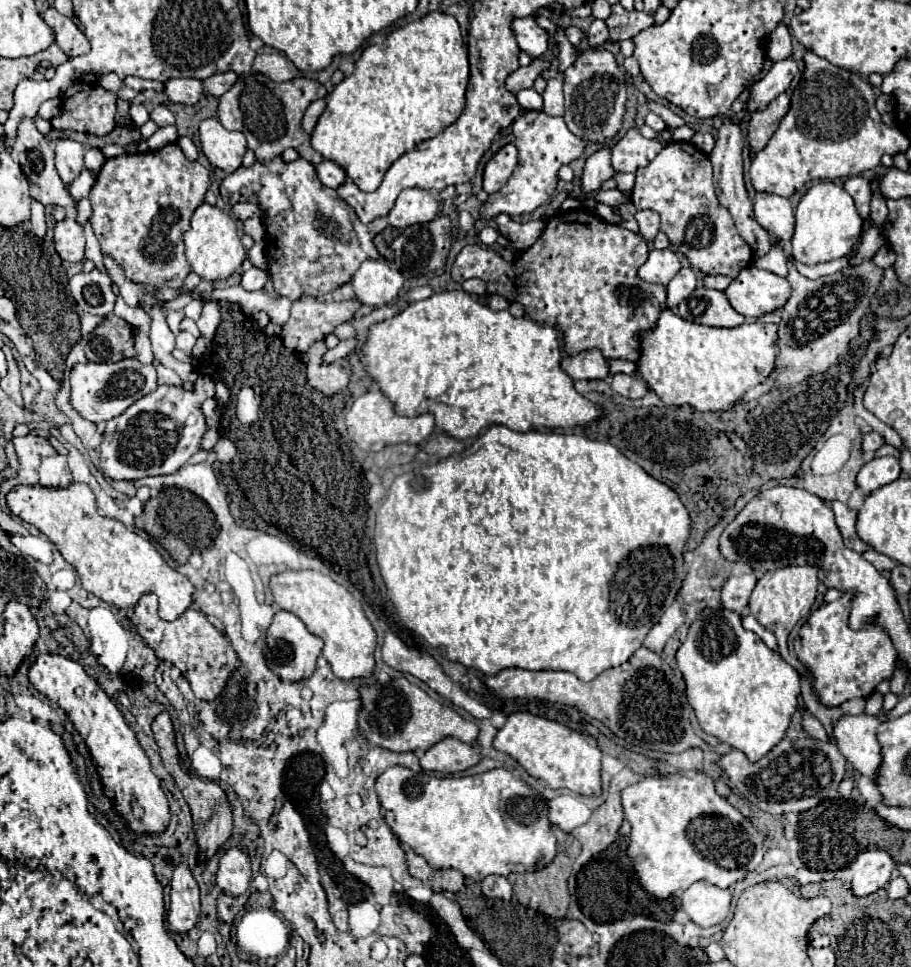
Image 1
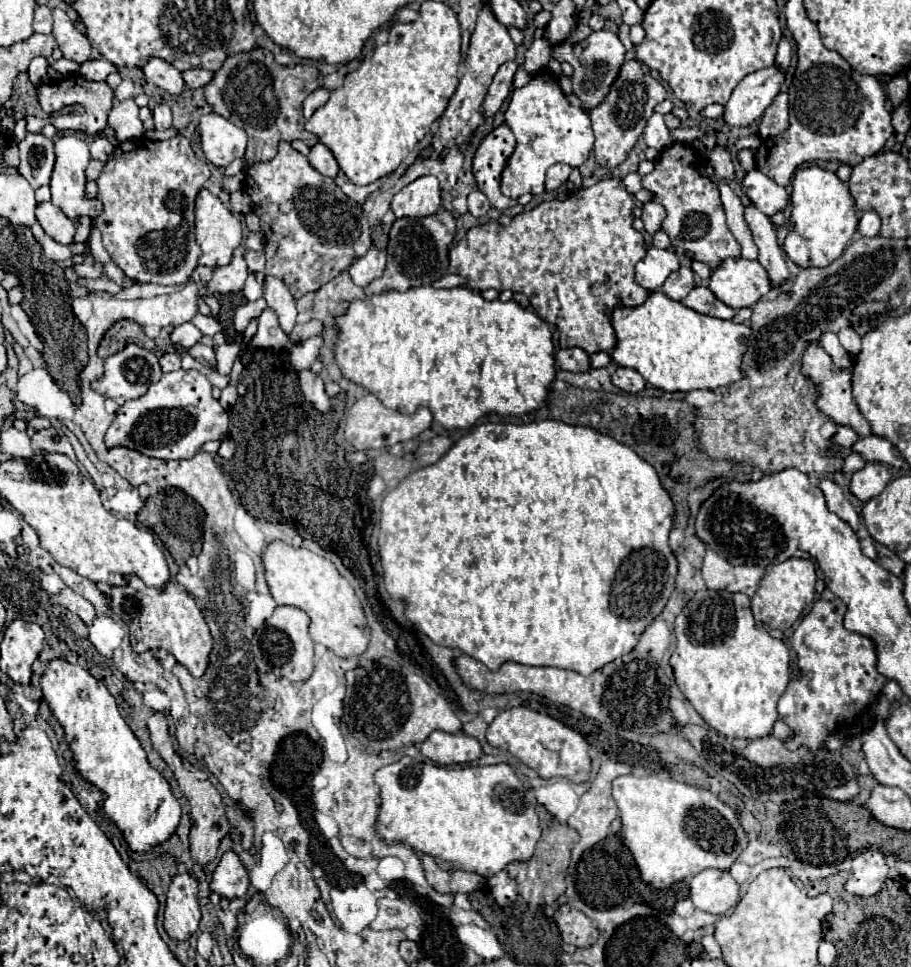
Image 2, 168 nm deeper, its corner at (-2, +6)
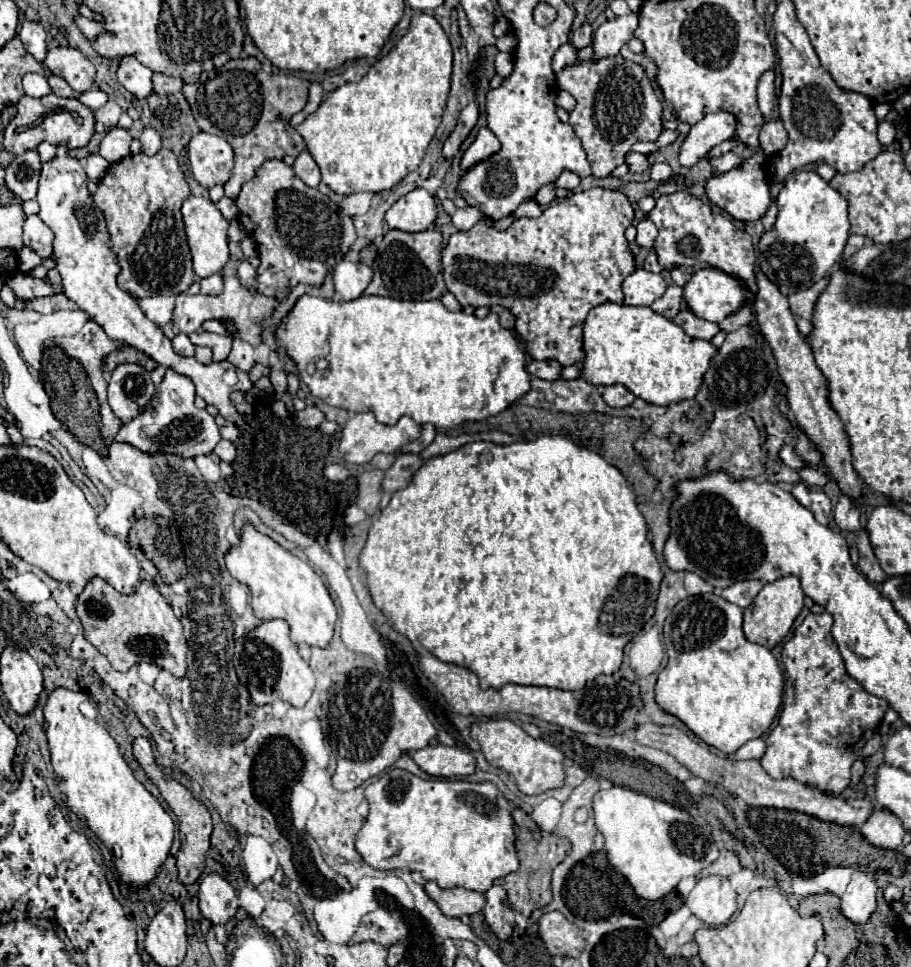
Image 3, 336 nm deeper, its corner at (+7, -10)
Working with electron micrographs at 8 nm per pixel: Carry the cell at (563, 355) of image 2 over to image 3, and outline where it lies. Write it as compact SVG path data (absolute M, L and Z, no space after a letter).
M532 360L532 362L526 366L526 370L528 370L532 376L536 376L536 378L558 380L562 366L560 366L556 360L542 360L542 362Z

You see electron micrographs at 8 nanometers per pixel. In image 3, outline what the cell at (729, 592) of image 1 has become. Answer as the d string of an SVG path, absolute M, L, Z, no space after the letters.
M742 580L742 582L736 582L728 588L722 590L722 596L728 600L728 602L734 602L738 604L740 608L748 608L754 600L754 596L762 590L764 582L762 580Z

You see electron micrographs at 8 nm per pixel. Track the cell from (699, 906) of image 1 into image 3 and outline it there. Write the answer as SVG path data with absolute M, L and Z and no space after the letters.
M706 876L696 882L686 906L708 926L722 926L736 912L736 892L724 876Z

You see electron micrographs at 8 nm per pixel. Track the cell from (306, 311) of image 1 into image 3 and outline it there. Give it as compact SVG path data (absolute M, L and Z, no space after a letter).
M390 230L378 248L378 256L374 262L374 280L368 284L364 292L398 298L398 300L442 298L442 294L446 292L446 286L442 280L440 250L442 250L442 234L436 230L424 230L416 234Z

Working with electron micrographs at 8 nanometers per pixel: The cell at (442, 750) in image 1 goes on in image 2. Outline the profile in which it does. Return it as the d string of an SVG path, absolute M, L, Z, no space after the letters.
M433 732L421 746L421 754L431 758L435 764L451 766L477 760L481 752L481 744L467 734L449 734L449 732Z

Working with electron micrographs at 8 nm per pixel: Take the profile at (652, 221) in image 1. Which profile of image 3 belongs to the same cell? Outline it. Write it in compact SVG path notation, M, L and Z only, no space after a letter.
M644 218L644 220L638 222L636 228L638 228L636 242L638 242L640 246L644 246L644 248L652 248L652 244L654 244L654 240L656 240L656 236L658 236L656 226L654 226L648 218Z

